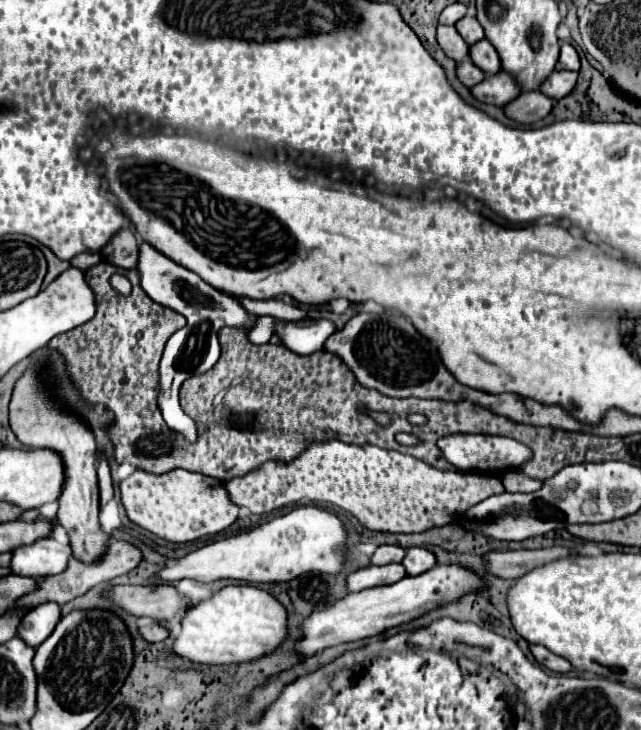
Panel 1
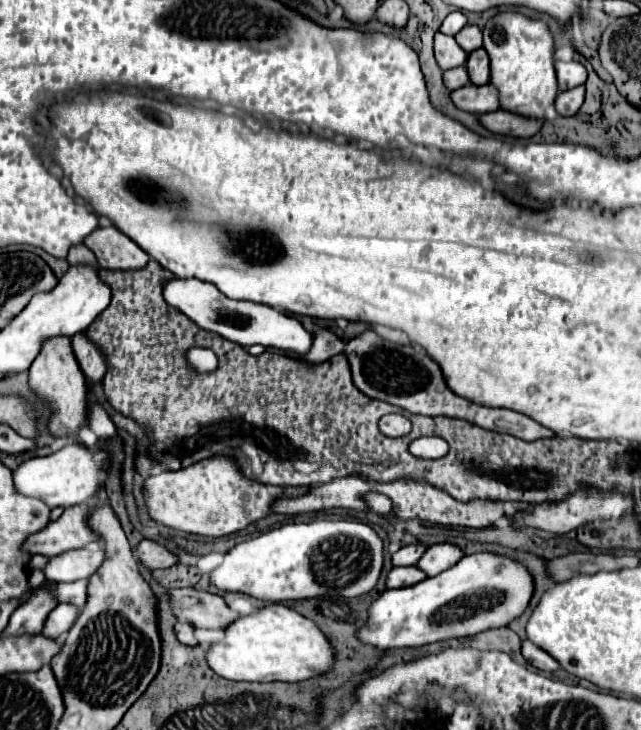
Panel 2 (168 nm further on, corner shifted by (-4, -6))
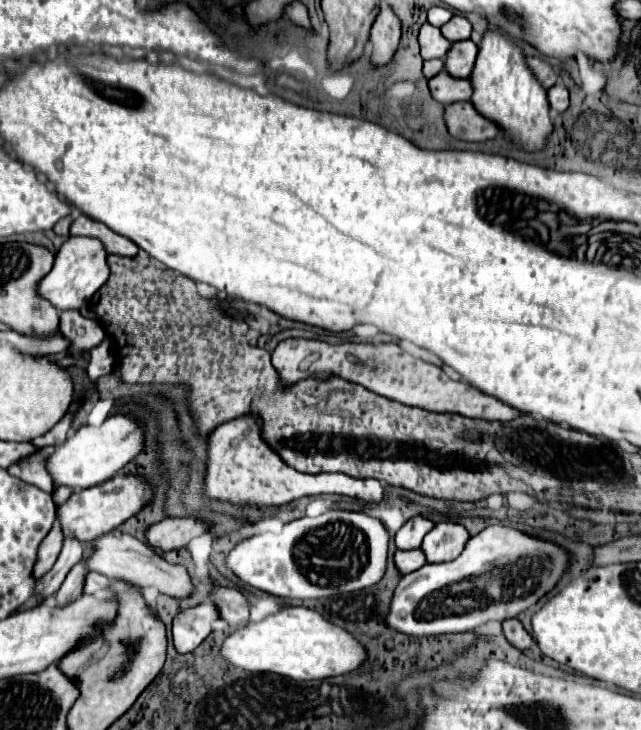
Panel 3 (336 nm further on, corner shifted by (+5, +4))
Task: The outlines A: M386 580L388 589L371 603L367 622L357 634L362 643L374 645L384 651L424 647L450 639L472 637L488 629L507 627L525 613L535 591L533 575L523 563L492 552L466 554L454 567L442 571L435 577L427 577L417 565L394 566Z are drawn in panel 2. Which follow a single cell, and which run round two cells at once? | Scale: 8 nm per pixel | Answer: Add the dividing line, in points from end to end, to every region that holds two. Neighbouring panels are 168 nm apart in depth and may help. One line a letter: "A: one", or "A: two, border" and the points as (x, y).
A: two, border (427, 577), (410, 585), (388, 589)

